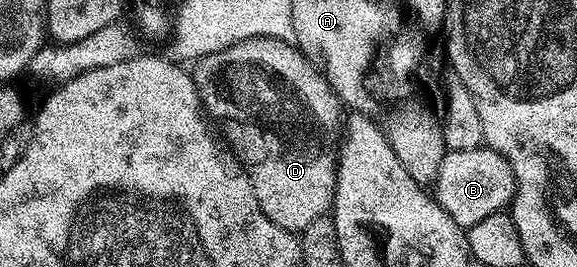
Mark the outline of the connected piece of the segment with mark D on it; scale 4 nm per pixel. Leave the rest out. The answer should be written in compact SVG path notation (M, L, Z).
M262 35L258 39L239 41L219 53L205 55L202 59L196 60L194 67L197 68L192 68L191 71L193 84L197 89L197 96L203 104L204 110L209 115L214 113L214 111L263 111L265 114L265 127L269 127L269 131L265 131L265 135L269 135L269 143L273 143L273 147L277 147L277 151L281 151L281 155L277 155L277 159L269 159L269 163L265 163L265 171L261 171L261 175L257 175L257 190L254 193L263 209L263 213L267 217L271 217L271 221L275 221L275 225L279 225L279 229L287 229L294 233L300 233L310 227L311 221L315 221L319 216L329 215L333 206L333 194L337 188L339 148L343 143L343 115L341 119L343 104L338 99L337 94L333 92L331 85L325 80L325 76L319 68L293 43L288 43L282 39L263 37Z

